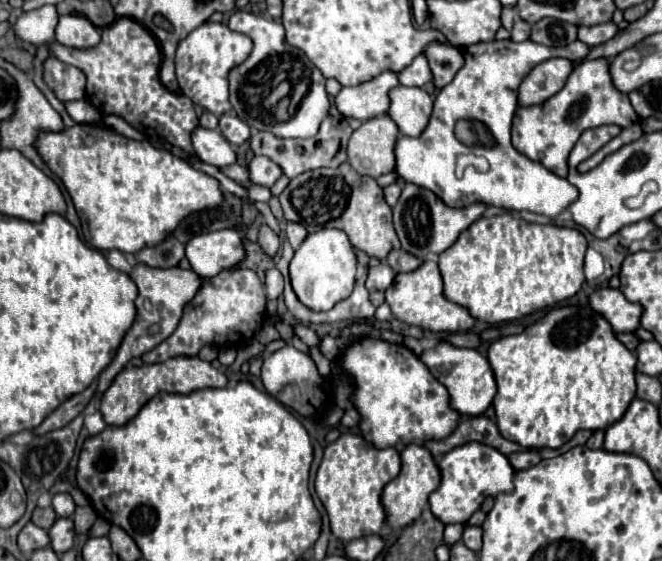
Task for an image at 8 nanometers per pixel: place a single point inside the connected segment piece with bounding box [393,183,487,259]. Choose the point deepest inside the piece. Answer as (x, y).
(424, 224)

